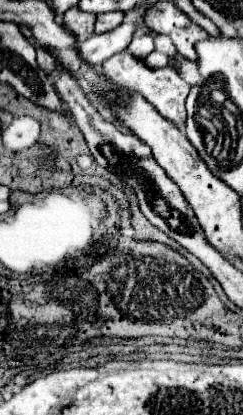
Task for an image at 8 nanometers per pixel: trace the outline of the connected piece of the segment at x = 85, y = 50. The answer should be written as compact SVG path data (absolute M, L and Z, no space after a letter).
M123 22L115 30L109 30L109 32L103 32L103 34L93 34L87 42L83 42L79 46L79 50L81 50L81 56L89 64L99 66L107 58L111 58L113 54L125 50L131 44L133 36L135 36L135 24Z

